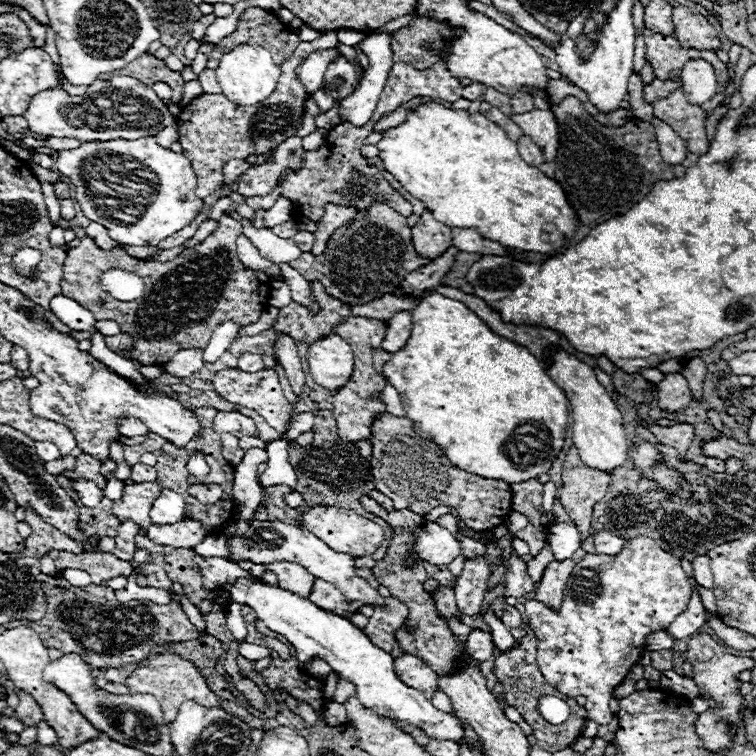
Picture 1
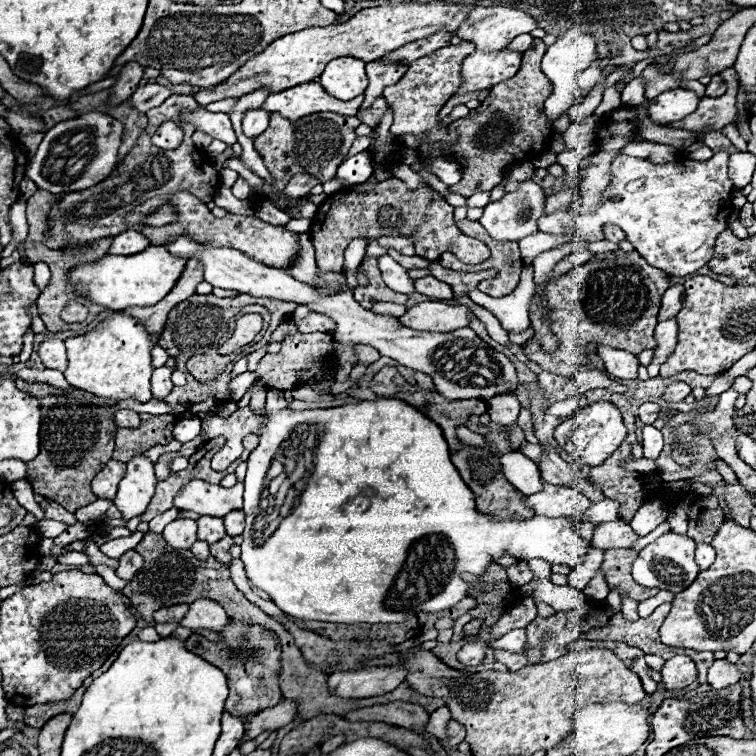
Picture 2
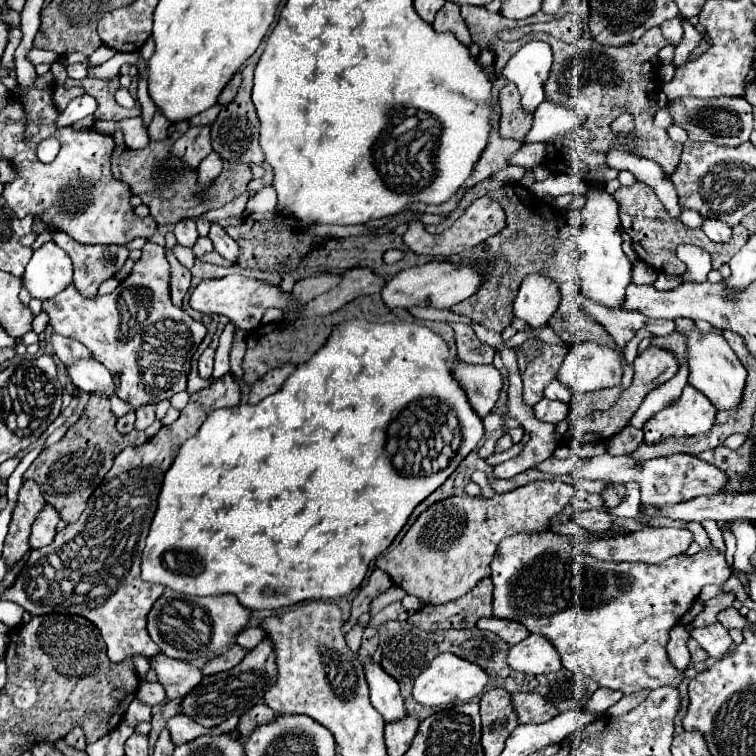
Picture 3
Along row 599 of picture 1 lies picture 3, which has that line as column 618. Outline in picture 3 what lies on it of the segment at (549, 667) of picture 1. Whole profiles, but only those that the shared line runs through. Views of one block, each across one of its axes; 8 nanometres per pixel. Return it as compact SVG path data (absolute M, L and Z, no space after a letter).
M554 532L522 534L502 540L492 562L494 616L522 622L530 632L544 634L560 650L562 664L568 670L590 676L598 686L618 688L624 694L642 688L678 686L684 680L684 672L672 666L668 658L666 644L670 630L692 608L706 584L724 584L730 578L732 572L726 554L710 546L694 556L680 554L660 564L610 564L578 554L576 542L580 538L562 538Z

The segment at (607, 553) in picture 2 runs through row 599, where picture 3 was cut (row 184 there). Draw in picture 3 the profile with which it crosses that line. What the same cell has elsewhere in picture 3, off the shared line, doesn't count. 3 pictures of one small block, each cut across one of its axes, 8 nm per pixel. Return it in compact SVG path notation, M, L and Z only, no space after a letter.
M636 180L632 186L622 186L618 188L614 194L614 200L618 202L620 206L620 222L622 222L622 230L628 232L632 236L632 248L634 252L638 254L640 260L648 262L650 266L654 266L658 272L664 272L664 274L676 274L676 276L682 276L686 272L686 264L680 262L676 258L676 248L678 244L696 244L700 248L708 248L712 250L712 262L714 262L714 268L718 270L724 262L728 262L750 238L750 232L738 224L732 228L732 238L730 242L724 242L724 244L718 244L718 242L712 242L702 230L694 230L694 228L688 228L684 226L678 218L672 218L666 208L662 206L662 202L658 200L658 196L654 194L654 190Z

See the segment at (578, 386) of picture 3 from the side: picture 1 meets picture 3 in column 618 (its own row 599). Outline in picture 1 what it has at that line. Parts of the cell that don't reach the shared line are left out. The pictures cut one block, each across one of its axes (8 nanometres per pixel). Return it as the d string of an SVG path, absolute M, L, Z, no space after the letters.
M256 520L250 524L250 528L244 536L238 536L238 534L226 536L226 542L230 548L230 560L236 564L244 562L244 560L250 560L254 564L270 564L274 560L290 560L290 562L304 566L312 576L334 584L348 600L362 600L366 604L384 606L384 598L378 594L378 590L374 590L364 578L356 576L354 560L348 554L334 552L322 540L318 540L318 536L314 536L312 532L302 530L294 524L284 524L278 520L272 520L272 522Z

